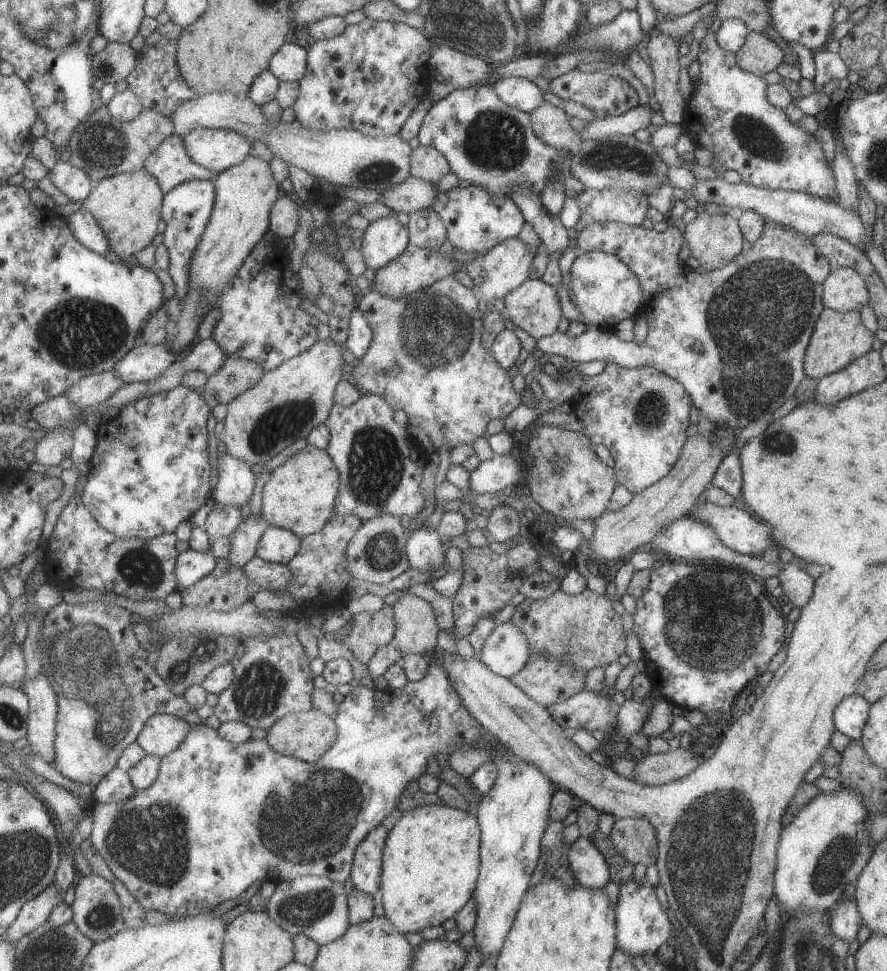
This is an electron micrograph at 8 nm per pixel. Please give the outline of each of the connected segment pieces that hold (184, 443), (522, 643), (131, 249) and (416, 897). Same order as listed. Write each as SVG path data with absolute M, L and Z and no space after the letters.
M181 385L159 394L128 402L117 416L104 418L96 431L98 443L91 461L91 470L82 484L83 502L95 518L113 534L121 538L139 537L150 539L173 533L177 526L189 520L209 496L211 466L207 450L207 424L209 405L199 391Z
M511 622L497 623L487 635L480 661L496 675L509 678L525 666L530 650L526 636Z
M143 168L134 173L121 173L103 179L82 206L98 218L111 243L113 256L130 261L137 252L153 244L161 222L165 197L159 179Z
M441 804L416 806L402 813L384 842L377 898L382 902L384 916L402 935L442 925L472 898L480 863L479 841L479 825L472 810L464 811Z

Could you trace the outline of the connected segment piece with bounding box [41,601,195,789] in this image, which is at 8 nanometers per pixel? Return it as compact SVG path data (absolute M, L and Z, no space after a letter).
M103 601L58 604L43 618L41 632L43 672L58 692L58 737L55 769L74 781L90 784L93 789L118 766L120 754L138 740L147 721L161 712L187 716L194 706L163 680L156 665L149 664L149 652L142 647L134 629L132 613L121 606Z

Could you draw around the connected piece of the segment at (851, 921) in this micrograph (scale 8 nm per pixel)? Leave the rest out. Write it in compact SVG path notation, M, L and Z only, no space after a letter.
M854 898L840 900L831 910L830 926L832 936L852 942L857 936L857 930L861 926L861 918L857 912Z

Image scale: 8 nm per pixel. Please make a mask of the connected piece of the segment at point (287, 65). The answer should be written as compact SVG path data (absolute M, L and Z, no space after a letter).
M283 43L269 59L267 70L278 81L298 82L306 69L306 51L298 45Z

